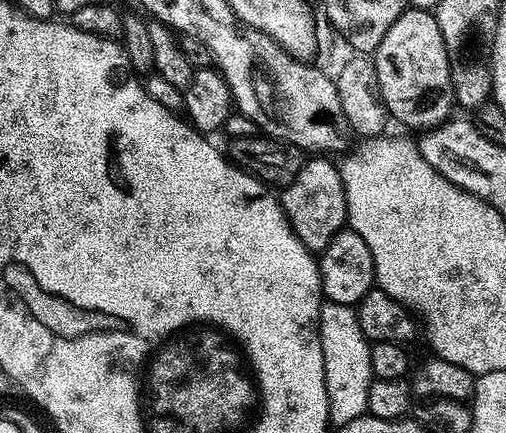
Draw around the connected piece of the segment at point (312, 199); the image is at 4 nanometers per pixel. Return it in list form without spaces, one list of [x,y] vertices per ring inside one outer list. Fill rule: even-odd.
[[[327,156],[308,157],[301,172],[281,190],[283,210],[287,213],[293,232],[315,256],[322,255],[337,232],[348,225],[345,184],[339,174],[339,166],[330,161],[334,162]]]

